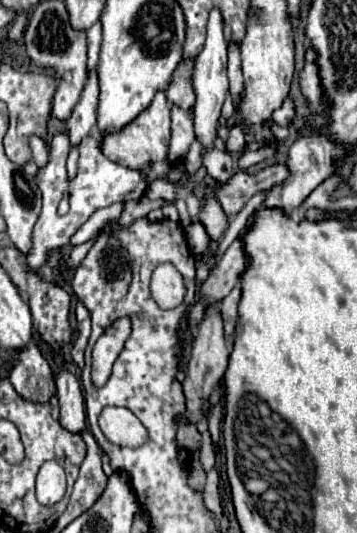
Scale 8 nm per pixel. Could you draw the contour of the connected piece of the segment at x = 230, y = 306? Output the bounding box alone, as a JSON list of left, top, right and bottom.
[220,287,240,339]

